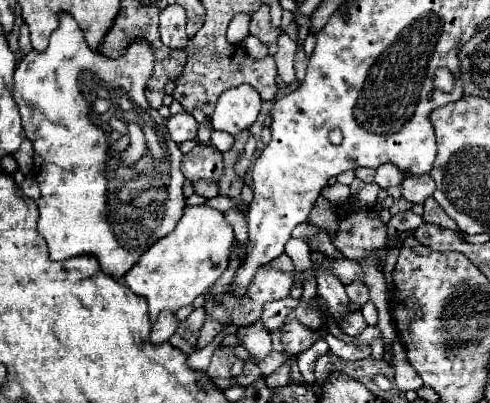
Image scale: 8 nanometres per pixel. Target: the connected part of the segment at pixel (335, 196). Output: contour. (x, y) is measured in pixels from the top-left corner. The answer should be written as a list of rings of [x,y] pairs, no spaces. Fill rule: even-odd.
[[[335,183],[335,185],[327,185],[327,187],[323,189],[321,195],[323,195],[325,199],[329,199],[333,205],[343,203],[343,201],[347,201],[347,199],[351,197],[349,187],[347,187],[347,185],[339,185],[339,183]]]

